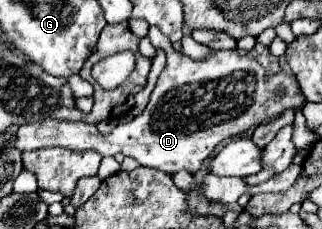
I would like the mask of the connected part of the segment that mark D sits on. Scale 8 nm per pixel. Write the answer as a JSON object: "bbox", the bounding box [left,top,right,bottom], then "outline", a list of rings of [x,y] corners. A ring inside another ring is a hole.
{"bbox":[16,26,306,174],"outline":[[[150,26],[148,38],[154,48],[162,48],[166,52],[166,68],[158,76],[158,84],[152,92],[150,104],[146,106],[142,116],[136,116],[132,122],[116,126],[108,136],[102,136],[94,124],[86,122],[62,122],[62,120],[44,120],[36,124],[24,124],[18,130],[18,140],[16,146],[26,152],[26,150],[38,150],[38,148],[50,148],[50,146],[60,146],[60,148],[70,148],[70,150],[96,150],[102,156],[116,156],[122,152],[124,156],[132,156],[138,160],[142,166],[150,166],[162,172],[172,174],[174,170],[188,170],[190,174],[196,172],[202,162],[212,154],[212,150],[226,138],[232,138],[236,134],[242,134],[250,128],[262,126],[264,122],[272,122],[274,118],[282,116],[286,110],[302,110],[306,106],[306,98],[302,96],[298,82],[286,74],[284,70],[278,70],[272,74],[272,80],[268,78],[266,70],[250,56],[250,54],[238,54],[238,50],[214,50],[202,60],[190,60],[176,52],[170,44],[170,40],[160,32],[160,28]],[[276,86],[284,86],[286,94],[278,96]]]}

